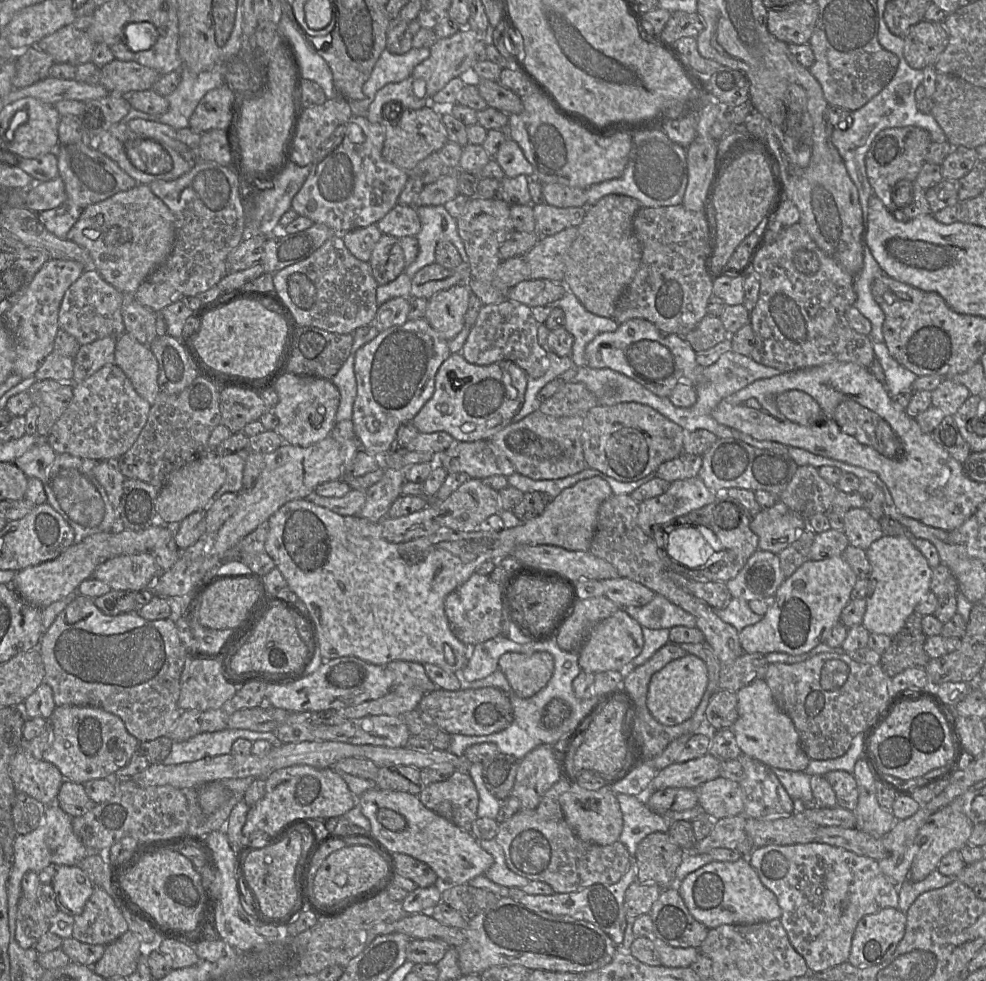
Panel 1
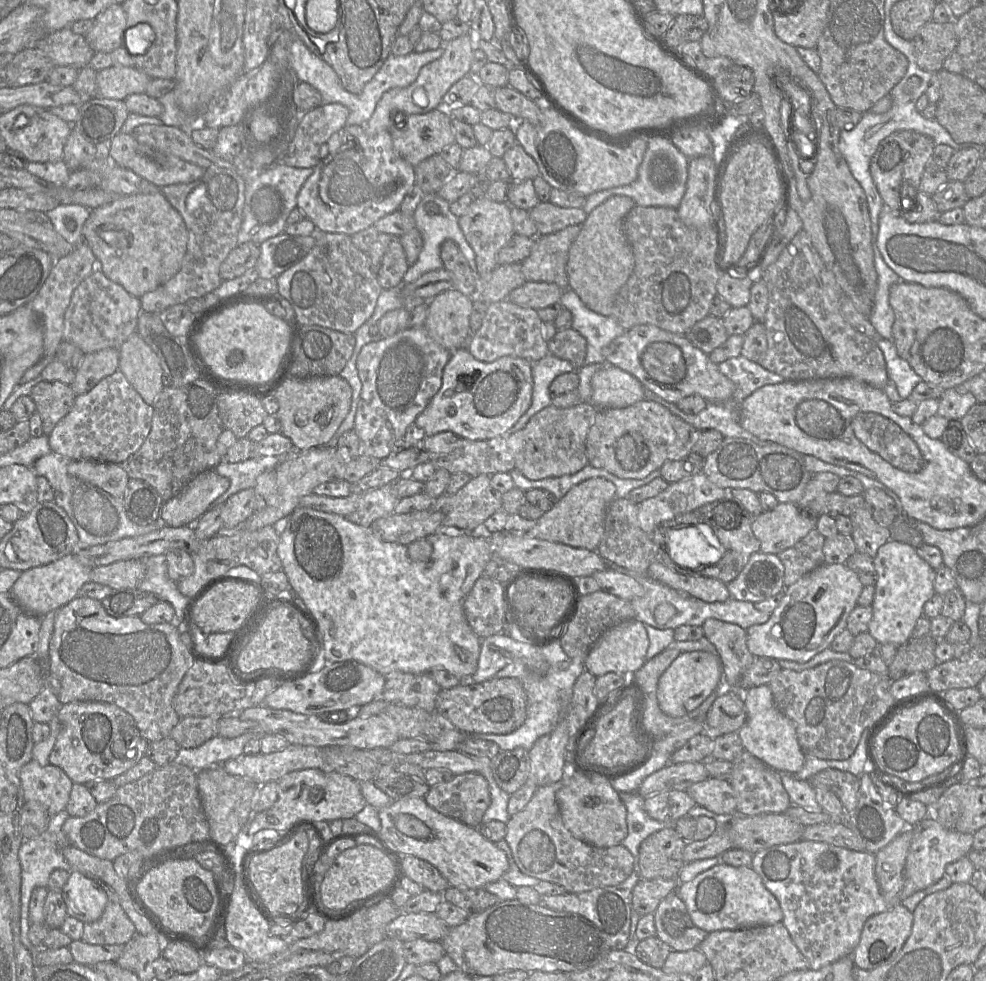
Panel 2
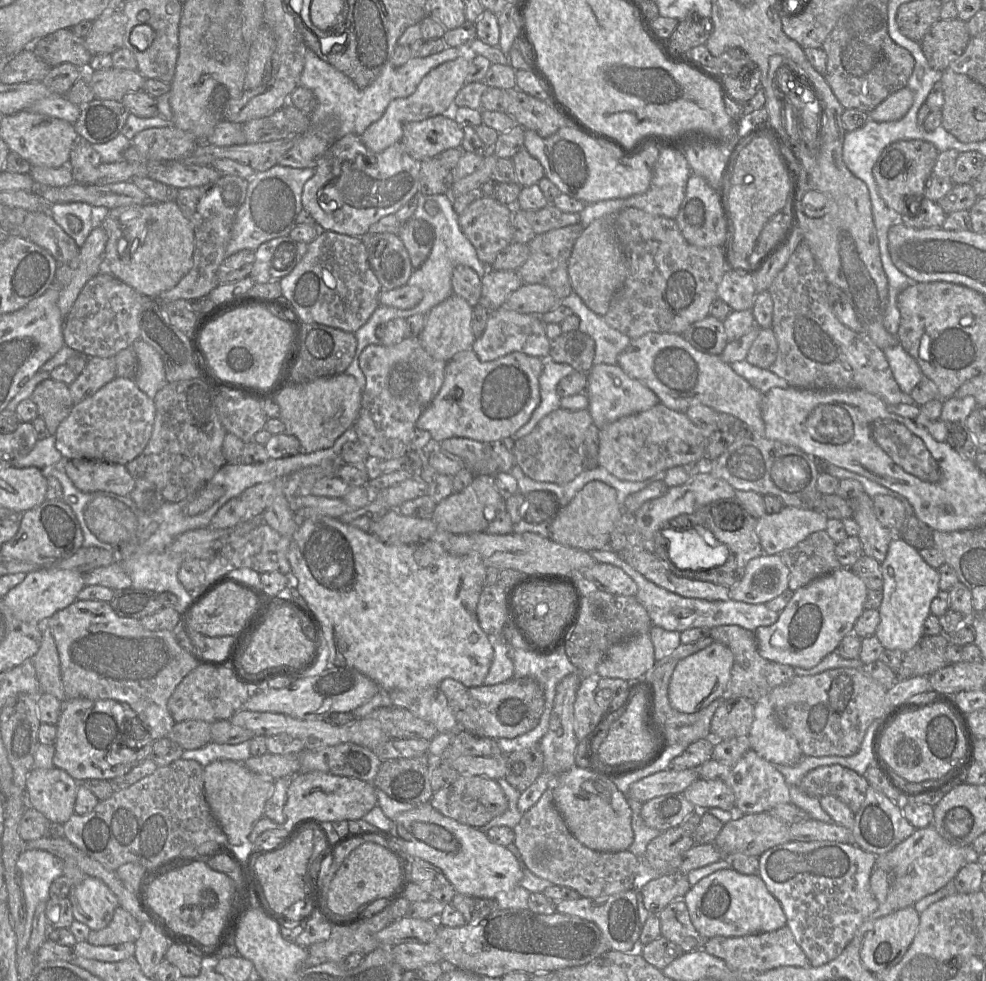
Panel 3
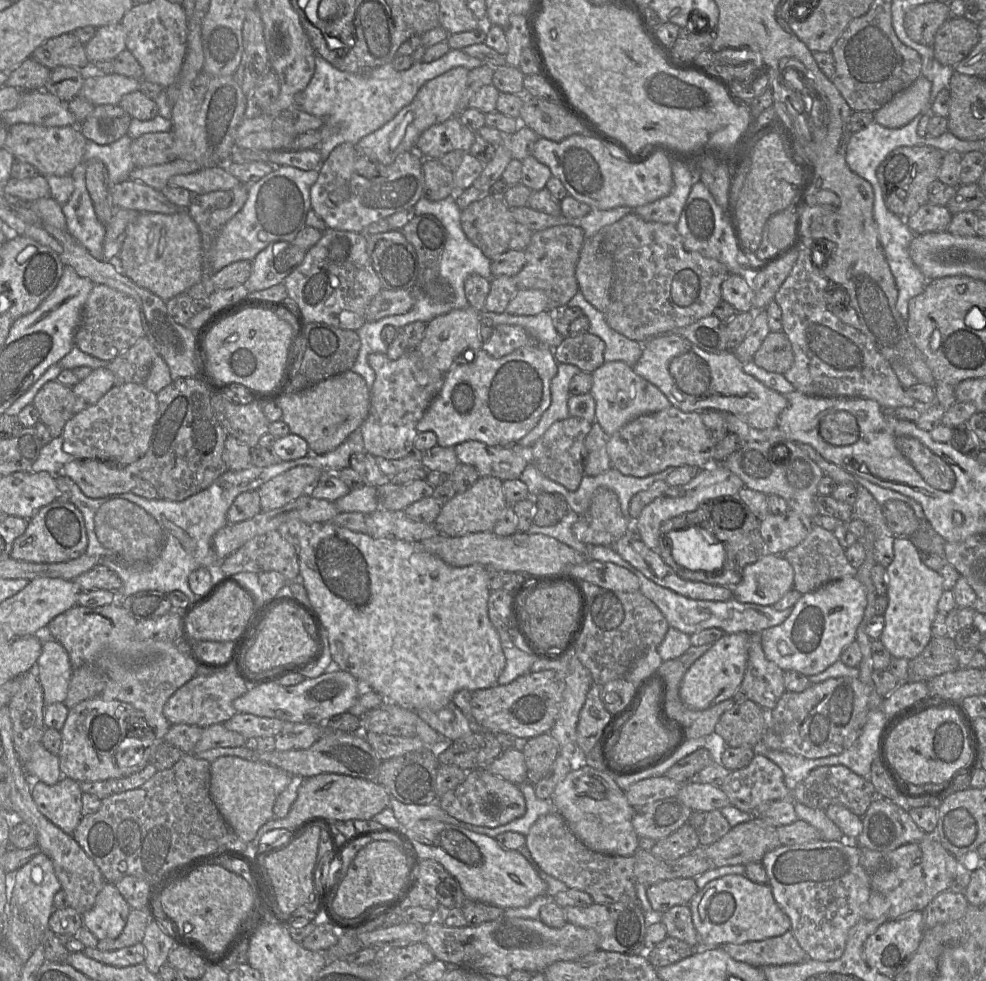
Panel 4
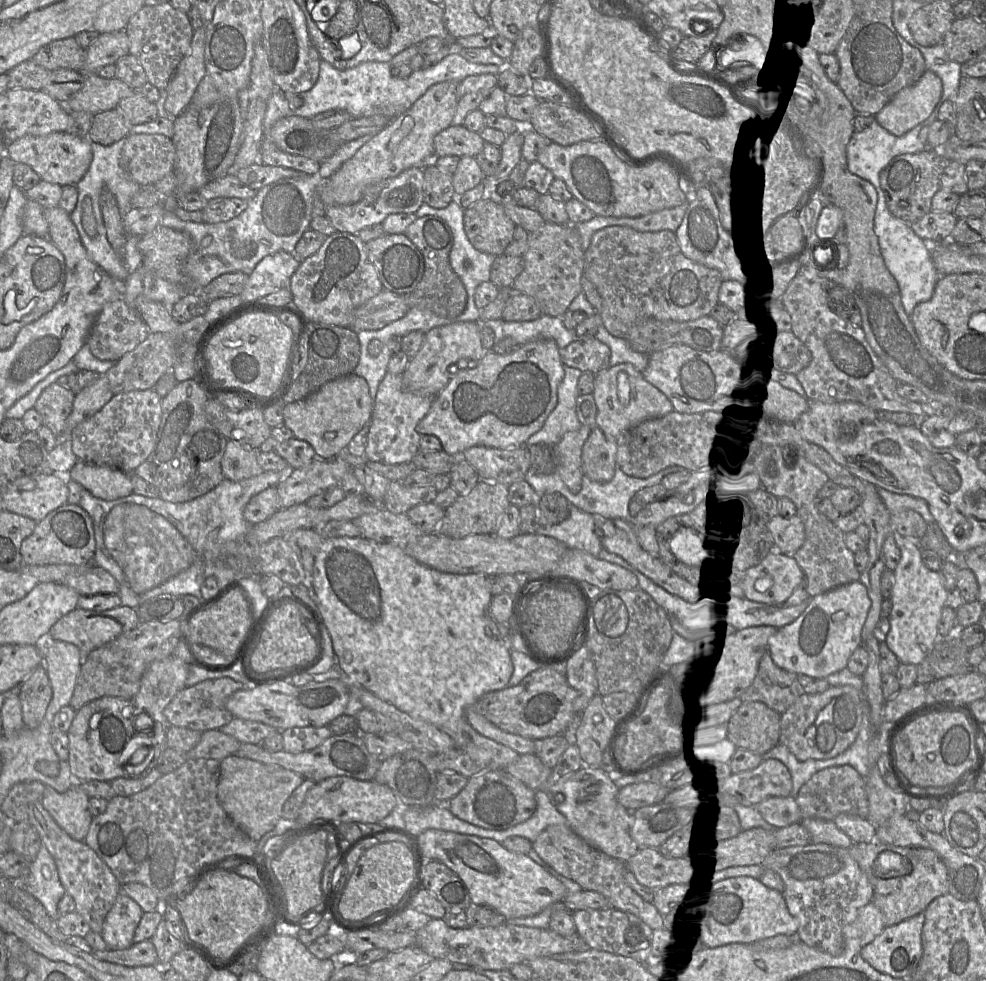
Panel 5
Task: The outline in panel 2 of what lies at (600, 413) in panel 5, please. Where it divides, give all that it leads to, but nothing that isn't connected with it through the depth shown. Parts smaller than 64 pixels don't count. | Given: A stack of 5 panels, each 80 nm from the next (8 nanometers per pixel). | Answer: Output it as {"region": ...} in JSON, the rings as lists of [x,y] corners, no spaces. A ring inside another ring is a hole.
{"region":[[[604,363],[591,381],[590,404],[598,410],[619,409],[646,399],[646,389],[631,374]]]}

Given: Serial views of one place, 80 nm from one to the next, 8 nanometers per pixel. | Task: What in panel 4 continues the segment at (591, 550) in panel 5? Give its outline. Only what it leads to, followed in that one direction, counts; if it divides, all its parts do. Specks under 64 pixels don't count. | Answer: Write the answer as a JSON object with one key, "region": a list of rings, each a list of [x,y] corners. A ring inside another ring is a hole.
{"region":[[[569,508],[569,512],[559,523],[545,527],[532,525],[527,532],[552,537],[582,553],[587,559],[590,559],[590,549],[597,545],[585,544],[575,537],[573,533],[573,525],[578,519],[579,515]]]}

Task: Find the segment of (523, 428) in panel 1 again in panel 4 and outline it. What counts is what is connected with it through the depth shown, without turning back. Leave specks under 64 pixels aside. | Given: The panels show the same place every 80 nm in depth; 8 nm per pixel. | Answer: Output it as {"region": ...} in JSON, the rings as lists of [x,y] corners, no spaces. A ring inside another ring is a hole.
{"region":[[[574,416],[553,423],[530,448],[530,464],[548,479],[564,486],[569,491],[576,491],[585,475],[583,444],[591,428],[590,422]]]}

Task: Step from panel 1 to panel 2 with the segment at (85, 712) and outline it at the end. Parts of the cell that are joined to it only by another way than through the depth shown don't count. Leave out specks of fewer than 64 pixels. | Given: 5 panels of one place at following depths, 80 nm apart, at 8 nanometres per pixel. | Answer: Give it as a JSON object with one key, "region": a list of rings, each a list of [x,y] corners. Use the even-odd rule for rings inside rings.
{"region":[[[98,701],[70,702],[59,708],[56,719],[60,723],[60,732],[49,762],[61,768],[73,783],[113,780],[145,756],[149,742],[130,732],[136,727],[133,717],[114,704]]]}

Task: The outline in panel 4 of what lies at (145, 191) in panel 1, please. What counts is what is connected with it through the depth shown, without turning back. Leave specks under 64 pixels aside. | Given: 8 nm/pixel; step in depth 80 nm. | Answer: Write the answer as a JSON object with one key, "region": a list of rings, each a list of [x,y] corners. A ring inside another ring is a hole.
{"region":[[[187,210],[174,214],[141,212],[129,223],[118,255],[125,276],[165,301],[203,280],[201,235]]]}

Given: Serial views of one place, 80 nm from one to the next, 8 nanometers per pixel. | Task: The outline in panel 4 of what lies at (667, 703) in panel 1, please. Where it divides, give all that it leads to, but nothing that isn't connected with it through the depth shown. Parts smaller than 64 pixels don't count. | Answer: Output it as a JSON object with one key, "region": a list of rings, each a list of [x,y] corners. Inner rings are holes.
{"region":[[[747,632],[725,634],[714,642],[684,674],[679,686],[681,701],[691,709],[705,710],[732,698],[746,671],[749,646],[750,633]]]}

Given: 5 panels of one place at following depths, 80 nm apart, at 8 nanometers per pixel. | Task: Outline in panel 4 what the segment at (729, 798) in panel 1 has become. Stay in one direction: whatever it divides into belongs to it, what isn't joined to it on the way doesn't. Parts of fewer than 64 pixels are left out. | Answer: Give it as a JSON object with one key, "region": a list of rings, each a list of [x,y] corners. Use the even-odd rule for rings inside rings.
{"region":[[[696,779],[682,784],[676,797],[692,811],[710,812],[731,804],[721,786],[701,783]]]}

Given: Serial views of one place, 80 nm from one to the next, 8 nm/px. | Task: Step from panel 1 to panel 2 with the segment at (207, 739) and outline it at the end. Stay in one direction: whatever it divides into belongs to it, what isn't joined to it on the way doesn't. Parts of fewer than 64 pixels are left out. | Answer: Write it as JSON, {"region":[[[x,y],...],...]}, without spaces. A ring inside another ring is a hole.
{"region":[[[252,733],[236,738],[224,738],[217,735],[197,748],[180,748],[173,763],[187,766],[194,771],[221,767],[225,761],[241,756],[245,744],[255,738],[262,737]]]}

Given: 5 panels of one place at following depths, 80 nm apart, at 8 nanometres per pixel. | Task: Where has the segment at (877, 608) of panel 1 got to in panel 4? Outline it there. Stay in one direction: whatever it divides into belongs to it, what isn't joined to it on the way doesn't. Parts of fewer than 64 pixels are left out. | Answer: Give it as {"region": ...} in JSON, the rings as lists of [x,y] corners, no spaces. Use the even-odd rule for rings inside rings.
{"region":[[[896,537],[894,558],[886,571],[889,578],[888,606],[884,613],[885,625],[880,641],[893,657],[911,660],[917,657],[933,637],[931,626],[938,609],[938,601],[944,591],[943,577],[927,567],[920,558],[920,551],[908,537]]]}

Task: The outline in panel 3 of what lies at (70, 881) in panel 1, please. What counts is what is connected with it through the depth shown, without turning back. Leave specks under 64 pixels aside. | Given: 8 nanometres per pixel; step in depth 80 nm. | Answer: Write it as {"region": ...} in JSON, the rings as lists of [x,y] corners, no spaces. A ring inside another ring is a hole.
{"region":[[[93,877],[73,885],[68,899],[72,904],[74,919],[95,931],[105,928],[119,907],[118,899],[109,887]]]}

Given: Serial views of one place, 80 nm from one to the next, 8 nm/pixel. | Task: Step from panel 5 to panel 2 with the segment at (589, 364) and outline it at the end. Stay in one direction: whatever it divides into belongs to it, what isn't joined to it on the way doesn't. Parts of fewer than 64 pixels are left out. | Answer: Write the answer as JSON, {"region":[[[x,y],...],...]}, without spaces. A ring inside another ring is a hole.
{"region":[[[572,328],[558,330],[548,342],[548,351],[559,359],[571,362],[576,371],[585,365],[587,341]]]}

